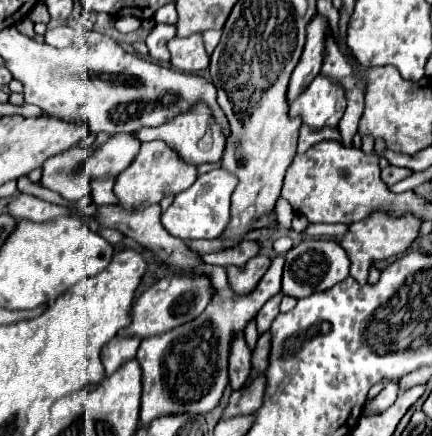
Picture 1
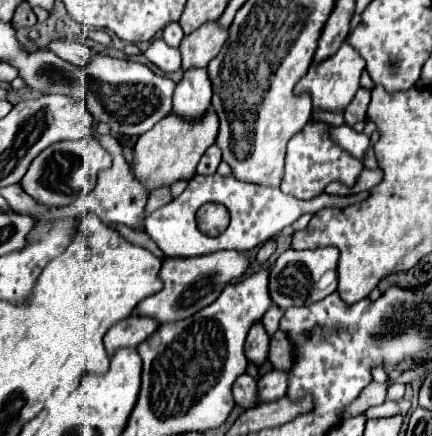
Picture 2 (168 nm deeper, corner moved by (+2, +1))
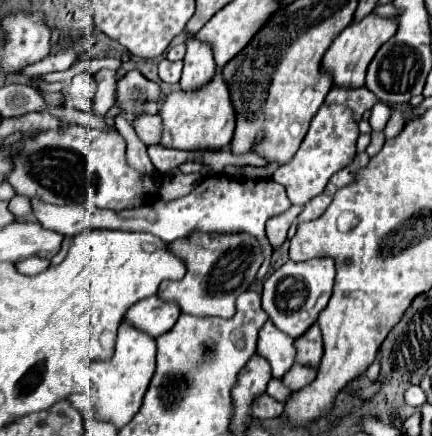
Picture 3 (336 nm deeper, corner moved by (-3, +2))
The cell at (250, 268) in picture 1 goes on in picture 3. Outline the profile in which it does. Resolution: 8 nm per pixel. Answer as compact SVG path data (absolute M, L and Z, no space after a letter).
M291 206L287 212L283 212L283 214L275 216L275 218L271 218L271 220L265 224L267 240L269 240L269 244L271 244L273 248L279 248L279 246L285 242L287 230L289 230L289 226L293 224L293 220L301 214L301 210L303 210L303 206Z

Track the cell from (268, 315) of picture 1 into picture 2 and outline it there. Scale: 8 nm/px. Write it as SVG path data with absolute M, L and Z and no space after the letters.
M256 321L252 327L250 327L250 333L248 333L248 341L246 341L246 357L248 361L254 361L256 365L262 365L268 357L268 333L262 325L262 321Z

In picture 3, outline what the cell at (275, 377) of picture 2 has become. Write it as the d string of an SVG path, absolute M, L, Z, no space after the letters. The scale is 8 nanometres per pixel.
M295 364L291 368L291 372L287 372L287 376L283 378L283 384L291 390L301 390L301 388L309 386L315 378L317 378L317 368Z

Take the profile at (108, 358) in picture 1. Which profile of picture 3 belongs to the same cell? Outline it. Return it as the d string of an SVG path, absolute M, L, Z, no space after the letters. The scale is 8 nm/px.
M149 296L133 304L125 314L125 318L135 328L157 338L175 326L179 314L181 314L181 308L177 302L165 302L159 296Z

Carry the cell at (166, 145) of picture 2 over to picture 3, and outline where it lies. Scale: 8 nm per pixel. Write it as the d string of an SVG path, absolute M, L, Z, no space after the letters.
M221 70L215 72L209 84L193 92L171 92L161 108L163 118L163 136L161 146L179 148L179 150L195 150L195 148L225 148L231 142L235 130L235 110L231 104L231 96L227 84L221 76Z

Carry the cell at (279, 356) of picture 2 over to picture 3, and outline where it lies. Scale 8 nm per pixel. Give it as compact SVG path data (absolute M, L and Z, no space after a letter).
M317 324L309 328L303 338L295 340L297 348L297 362L303 366L319 366L321 356L323 356L323 340L321 340L321 330Z

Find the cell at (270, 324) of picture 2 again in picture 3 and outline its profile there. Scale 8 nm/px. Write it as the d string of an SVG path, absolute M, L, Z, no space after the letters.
M267 320L265 326L259 330L257 354L269 362L273 378L281 380L295 364L297 350L295 350L293 340L287 334L279 332L275 324L271 324L271 320Z

